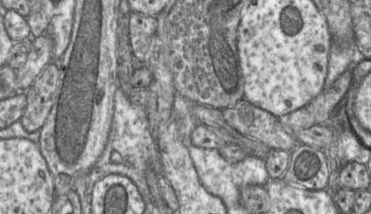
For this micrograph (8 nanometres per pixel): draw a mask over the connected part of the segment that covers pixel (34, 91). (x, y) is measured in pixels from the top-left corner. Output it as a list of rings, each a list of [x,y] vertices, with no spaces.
[[[50,62],[25,91],[27,105],[20,119],[28,132],[40,131],[55,102],[60,69],[58,62]]]

